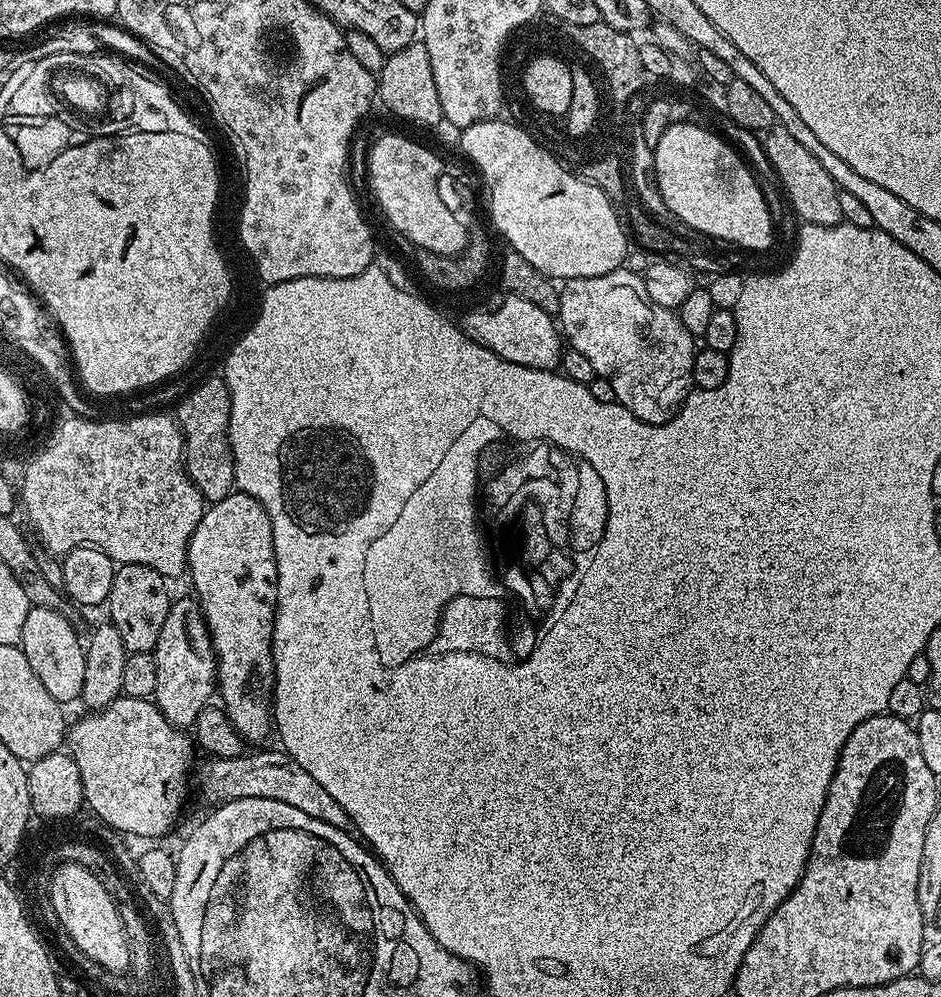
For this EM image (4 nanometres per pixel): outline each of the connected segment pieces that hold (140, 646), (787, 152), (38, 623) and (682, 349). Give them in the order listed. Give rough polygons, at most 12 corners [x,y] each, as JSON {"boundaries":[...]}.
{"boundaries":[[[150,566],[117,567],[106,616],[127,653],[156,647],[174,602]],[[778,122],[764,156],[805,224],[834,226],[838,189]],[[29,607],[18,646],[61,706],[83,694],[87,654],[60,608]],[[626,266],[563,281],[558,327],[642,422],[693,391],[697,352]]]}

